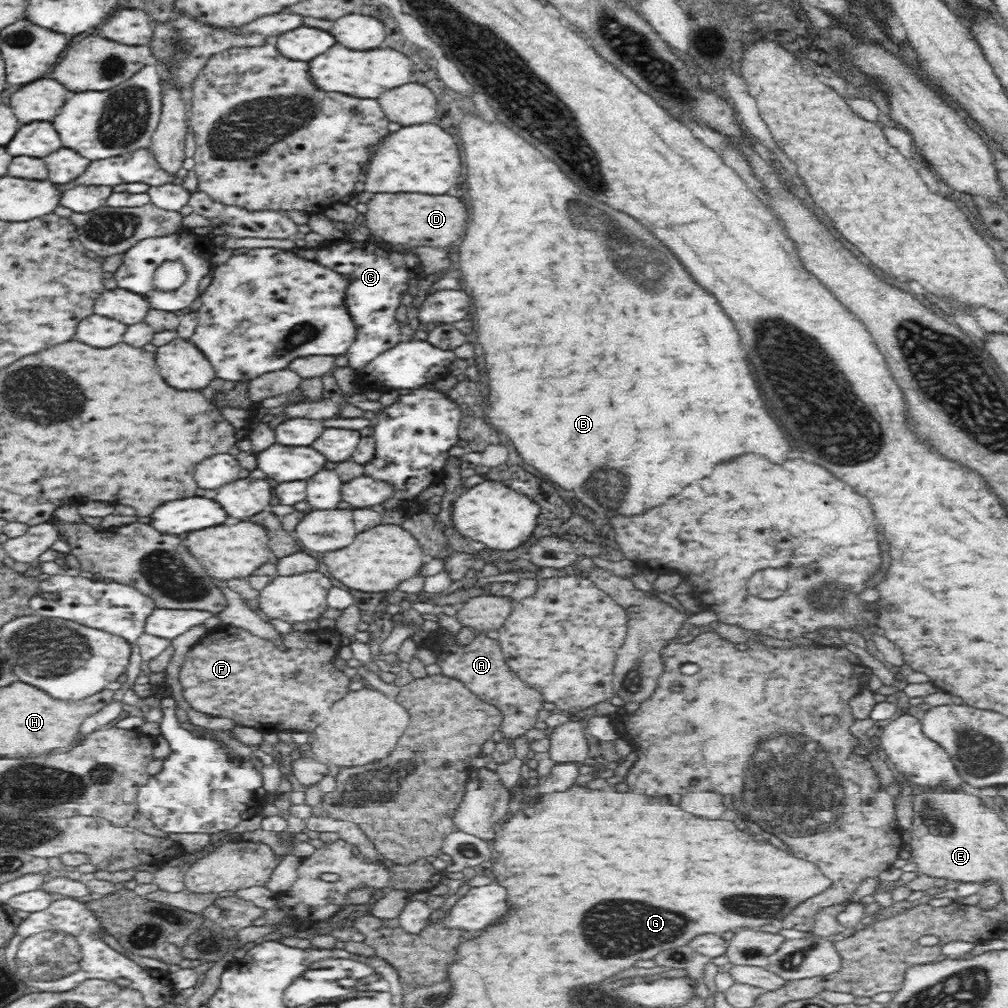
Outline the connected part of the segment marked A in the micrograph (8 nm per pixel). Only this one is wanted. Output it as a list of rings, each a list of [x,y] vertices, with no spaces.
[[[479,633],[469,646],[454,646],[448,642],[446,646],[434,648],[435,662],[442,673],[453,679],[462,681],[483,702],[496,706],[503,714],[503,722],[499,727],[506,738],[515,739],[522,736],[537,722],[537,714],[542,709],[544,698],[532,687],[528,686],[505,661],[498,640]]]

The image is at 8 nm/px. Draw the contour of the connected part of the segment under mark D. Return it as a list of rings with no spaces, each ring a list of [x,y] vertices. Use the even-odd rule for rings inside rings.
[[[376,194],[368,202],[366,222],[372,234],[392,244],[436,246],[444,248],[456,242],[468,224],[468,212],[460,198],[454,196],[408,196],[408,194]]]

